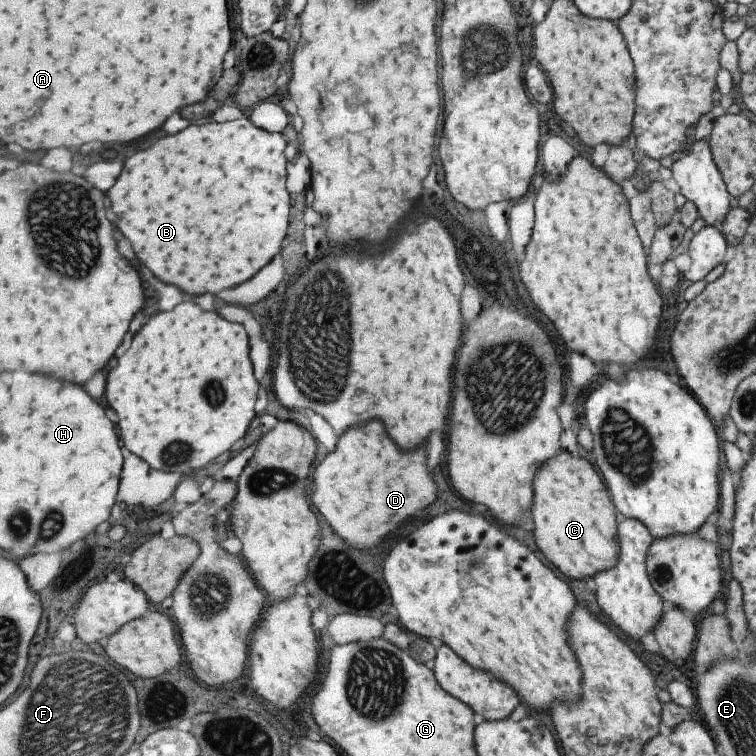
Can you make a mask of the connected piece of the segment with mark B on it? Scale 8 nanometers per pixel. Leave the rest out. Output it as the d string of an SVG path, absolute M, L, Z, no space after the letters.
M241 118L237 122L225 122L225 124L205 124L205 126L189 126L187 130L179 132L177 136L165 136L159 142L155 142L151 148L137 152L131 156L125 164L125 170L117 184L109 190L109 198L113 202L113 212L117 214L117 226L123 232L127 240L133 242L135 254L139 262L147 264L147 268L165 284L173 284L183 292L189 294L219 294L221 290L235 288L243 284L245 280L253 278L263 266L267 266L283 248L283 240L289 232L289 218L291 218L291 194L287 190L287 166L289 160L285 156L287 140L279 132L270 132L255 126L250 118Z

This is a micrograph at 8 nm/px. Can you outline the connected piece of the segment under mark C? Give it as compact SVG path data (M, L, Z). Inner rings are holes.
M569 451L562 452L555 460L539 469L535 478L535 498L532 505L533 531L536 546L544 556L568 578L585 580L594 578L603 570L611 570L619 564L621 540L618 523L620 515L613 504L610 492L601 480L599 472L585 458L575 458Z

